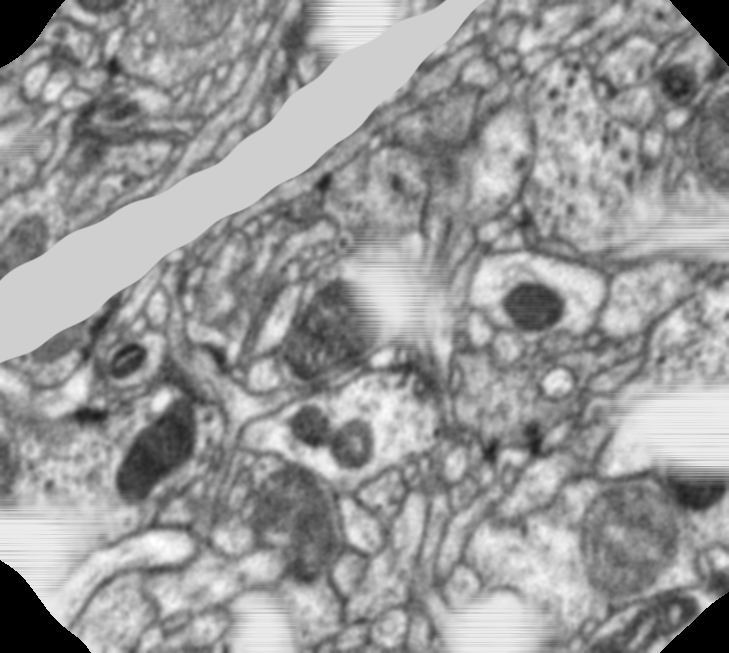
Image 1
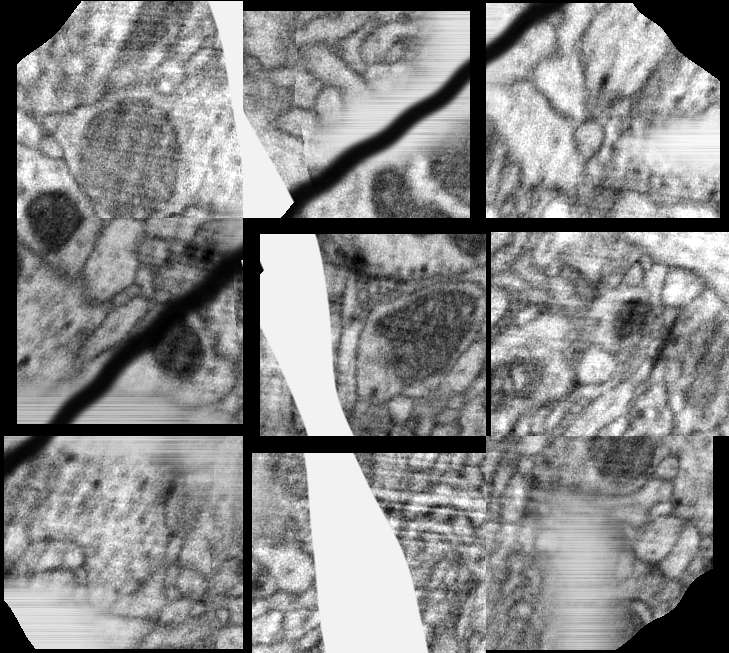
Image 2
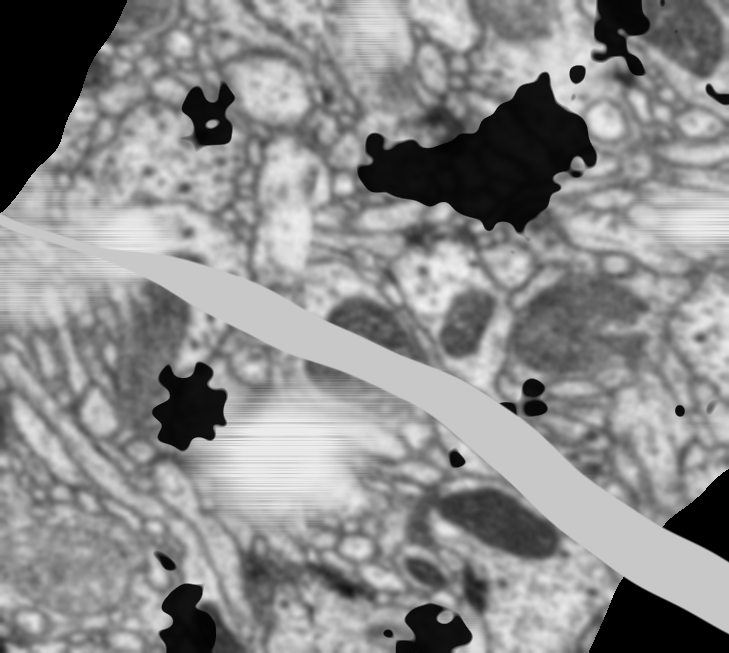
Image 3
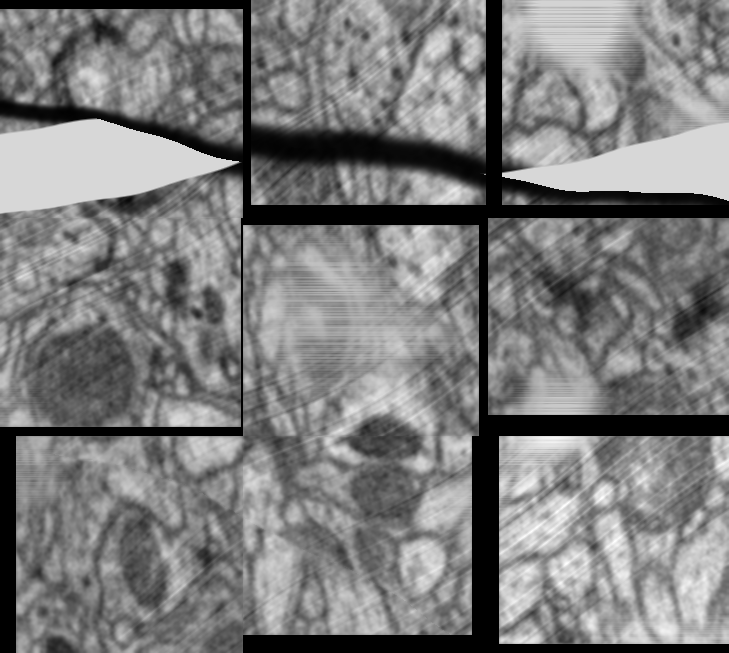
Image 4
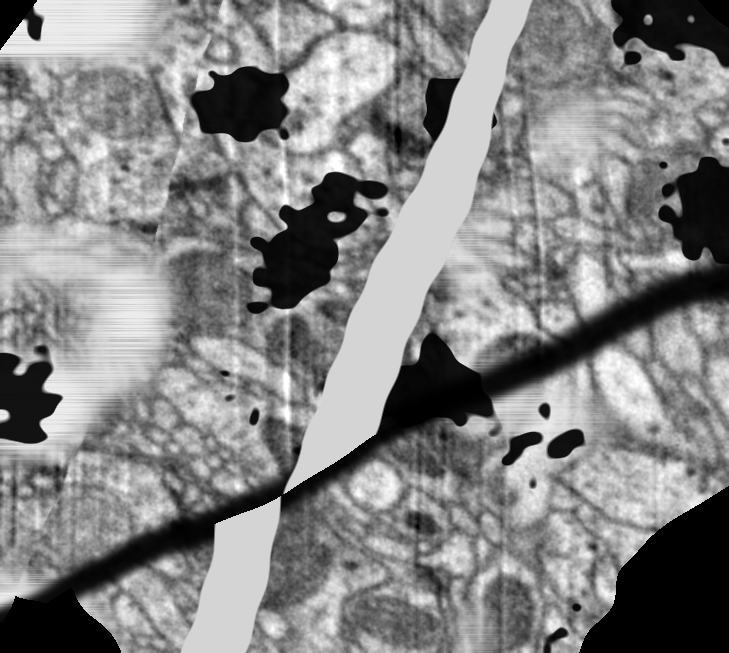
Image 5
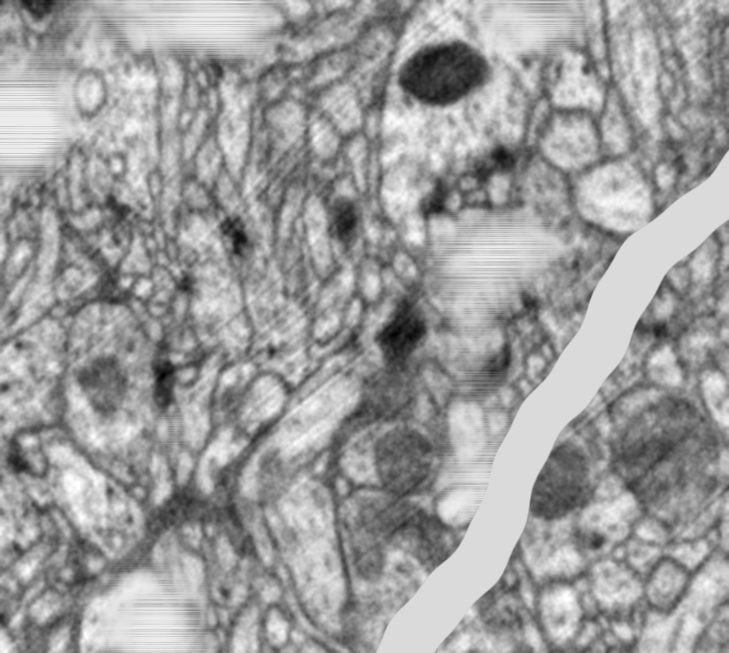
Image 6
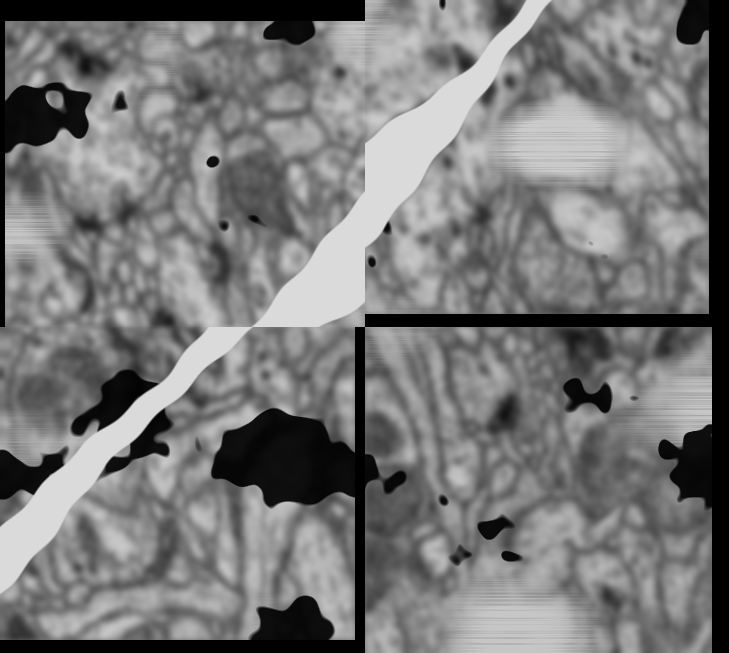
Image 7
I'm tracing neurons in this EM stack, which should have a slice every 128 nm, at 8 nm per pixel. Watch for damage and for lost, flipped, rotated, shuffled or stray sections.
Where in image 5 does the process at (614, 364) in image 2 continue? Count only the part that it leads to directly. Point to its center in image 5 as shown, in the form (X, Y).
(376, 486)

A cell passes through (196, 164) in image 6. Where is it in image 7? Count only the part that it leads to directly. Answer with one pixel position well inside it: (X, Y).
(181, 196)

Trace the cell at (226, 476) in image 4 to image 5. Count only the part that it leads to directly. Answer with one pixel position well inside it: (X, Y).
(419, 516)

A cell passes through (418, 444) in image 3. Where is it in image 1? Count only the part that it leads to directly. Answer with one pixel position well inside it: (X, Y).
(261, 376)

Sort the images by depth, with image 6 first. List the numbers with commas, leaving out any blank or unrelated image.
6, 7, 4, 5, 2, 1, 3

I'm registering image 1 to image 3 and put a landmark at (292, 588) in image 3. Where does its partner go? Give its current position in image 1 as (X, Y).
(135, 191)

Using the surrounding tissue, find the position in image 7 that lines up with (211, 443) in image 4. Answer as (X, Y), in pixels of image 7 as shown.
(186, 450)

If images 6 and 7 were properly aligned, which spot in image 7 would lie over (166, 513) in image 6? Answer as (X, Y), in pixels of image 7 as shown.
(164, 533)

